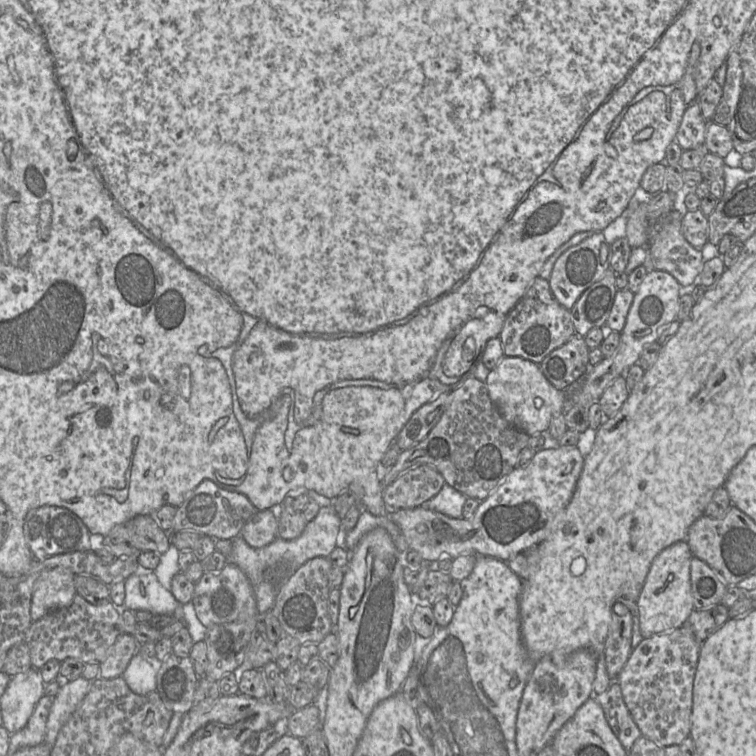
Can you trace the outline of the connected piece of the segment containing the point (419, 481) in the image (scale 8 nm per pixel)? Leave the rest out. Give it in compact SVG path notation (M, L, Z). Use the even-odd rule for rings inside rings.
M428 464L413 467L384 487L385 513L391 516L400 509L421 506L438 494L445 483L435 467Z

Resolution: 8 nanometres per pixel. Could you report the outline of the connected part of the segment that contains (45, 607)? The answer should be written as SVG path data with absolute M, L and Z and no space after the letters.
M66 568L44 572L34 585L30 616L32 622L51 611L69 606L76 595L75 574Z

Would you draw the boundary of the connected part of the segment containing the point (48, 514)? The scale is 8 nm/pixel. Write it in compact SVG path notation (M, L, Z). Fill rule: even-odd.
M41 506L30 510L24 520L25 541L37 561L76 551L92 550L91 533L84 522L72 511L59 506Z

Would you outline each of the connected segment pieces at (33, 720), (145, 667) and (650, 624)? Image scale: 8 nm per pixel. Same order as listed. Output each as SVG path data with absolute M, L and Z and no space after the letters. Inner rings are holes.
M43 696L37 703L27 724L18 732L11 734L8 755L24 747L39 745L44 742L46 722L54 697Z
M139 653L134 654L126 670L121 675L132 692L138 695L147 695L156 691L157 671L148 661L151 658L143 658Z
M686 540L663 549L653 560L638 598L640 632L644 638L683 626L694 610L691 589L691 560L694 557Z

